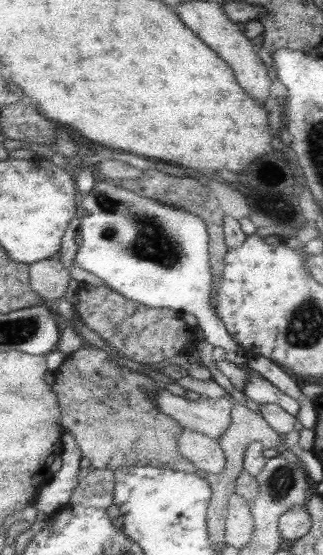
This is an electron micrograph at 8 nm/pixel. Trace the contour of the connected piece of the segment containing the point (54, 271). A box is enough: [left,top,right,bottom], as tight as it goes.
[30,258,71,301]

